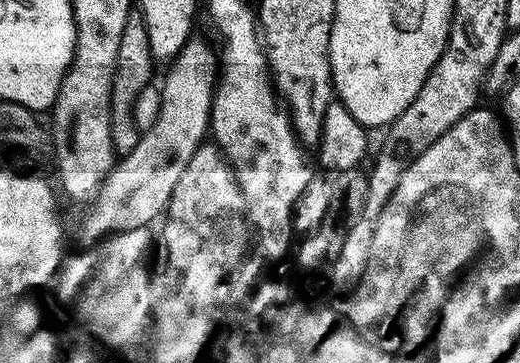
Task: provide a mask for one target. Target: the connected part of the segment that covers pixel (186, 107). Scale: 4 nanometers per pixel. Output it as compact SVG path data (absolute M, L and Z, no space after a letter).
M191 38L169 64L169 69L164 83L160 85L161 103L156 123L148 131L143 132L138 139L136 147L121 158L109 173L108 179L102 184L101 191L89 206L90 211L84 219L82 239L86 243L97 244L104 238L116 233L147 227L153 224L153 220L159 219L165 214L173 191L186 169L186 165L192 159L195 151L207 138L210 123L211 99L214 97L214 86L217 84L218 57L212 53L209 45L197 39Z

